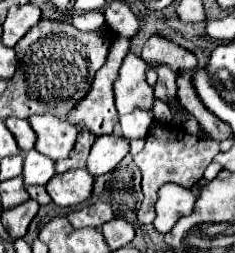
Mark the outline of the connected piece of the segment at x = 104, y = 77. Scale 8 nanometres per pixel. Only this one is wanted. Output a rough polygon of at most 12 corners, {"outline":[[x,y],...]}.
{"outline":[[117,37],[69,123],[109,135],[119,123],[113,83],[129,39]]}

